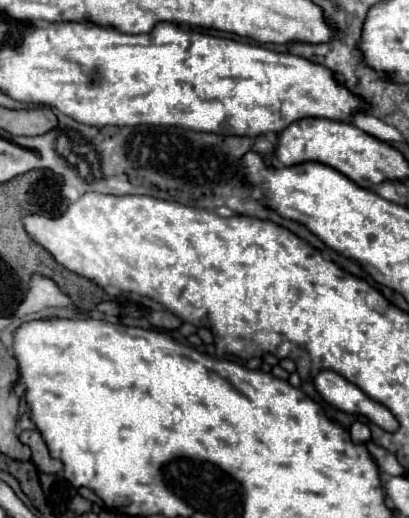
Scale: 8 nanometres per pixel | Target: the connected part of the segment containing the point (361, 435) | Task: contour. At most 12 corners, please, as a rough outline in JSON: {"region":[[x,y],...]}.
{"region":[[353,423],[349,429],[351,439],[367,443],[371,431],[365,423]]}

